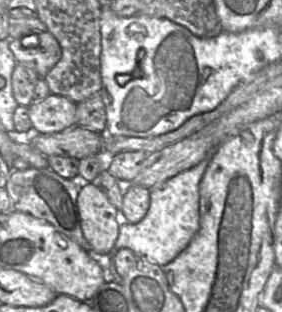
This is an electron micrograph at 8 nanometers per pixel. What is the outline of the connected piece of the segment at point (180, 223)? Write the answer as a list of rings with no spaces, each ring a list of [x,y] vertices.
[[[214,152],[194,167],[150,188],[150,206],[145,217],[136,224],[122,222],[114,252],[128,248],[138,256],[145,256],[161,267],[178,256],[199,229],[199,183]]]

